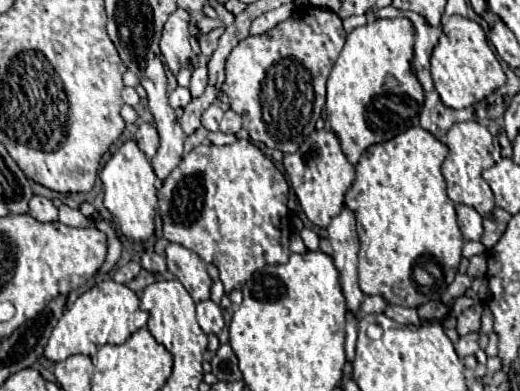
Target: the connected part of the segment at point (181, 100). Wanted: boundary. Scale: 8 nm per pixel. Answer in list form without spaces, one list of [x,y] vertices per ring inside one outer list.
[[[176,87],[174,91],[170,91],[170,95],[168,95],[168,101],[170,101],[170,105],[174,107],[174,109],[178,109],[178,107],[186,107],[188,103],[190,103],[190,91],[186,89],[186,87]]]

